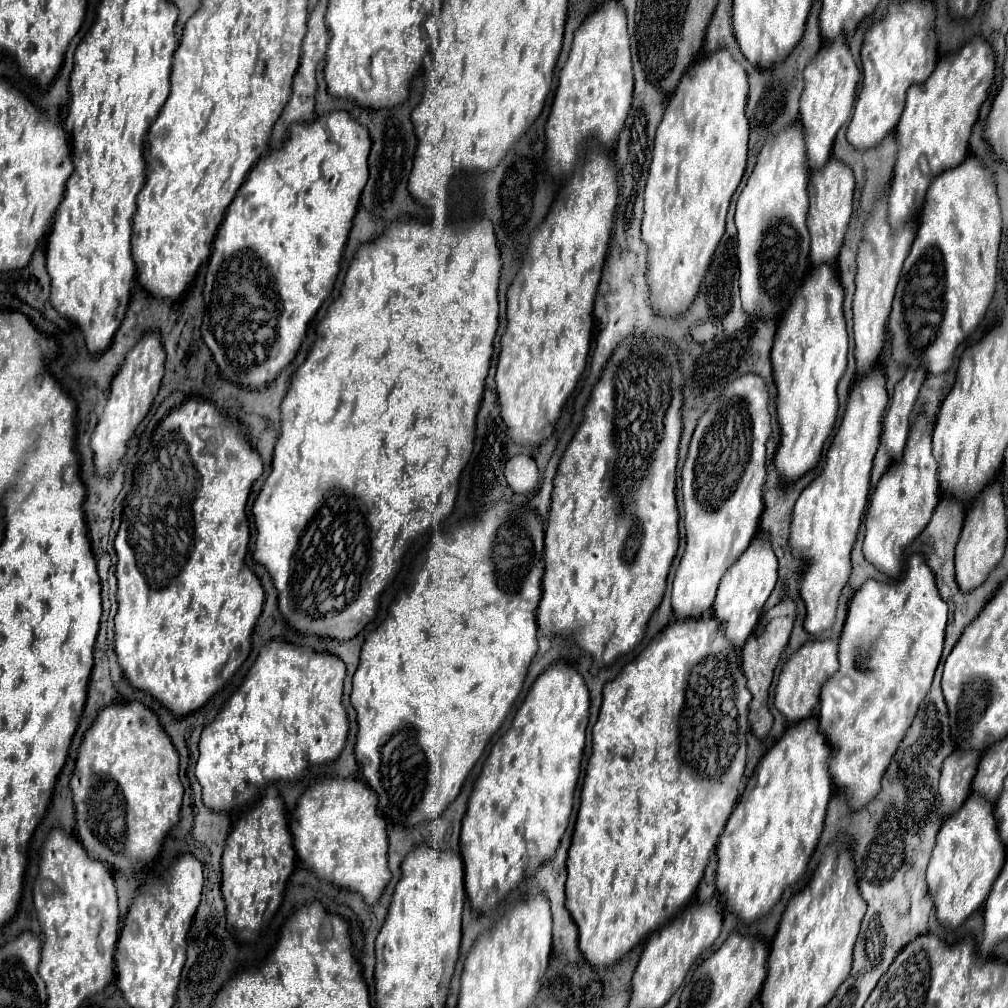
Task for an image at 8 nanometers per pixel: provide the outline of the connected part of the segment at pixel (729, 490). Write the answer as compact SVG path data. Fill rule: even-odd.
M745 374L735 382L731 382L729 386L725 386L721 396L715 398L715 402L705 410L705 414L697 422L697 428L689 444L687 460L681 468L687 546L675 572L671 592L671 606L677 618L701 616L711 608L723 572L743 554L743 550L747 550L751 538L759 528L759 518L763 514L763 486L767 480L765 448L771 438L767 404L769 404L769 392L763 378L757 374Z

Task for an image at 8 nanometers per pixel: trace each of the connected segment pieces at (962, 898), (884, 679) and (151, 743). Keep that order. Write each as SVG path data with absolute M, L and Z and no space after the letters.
M969 794L961 810L951 814L939 828L937 844L927 866L927 886L935 902L937 920L943 926L959 926L965 922L987 900L1003 860L1005 846L997 834L993 804L979 794Z
M915 554L903 574L903 580L895 580L895 582L877 582L877 580L867 580L853 596L851 604L849 604L849 612L847 612L847 620L839 638L839 670L833 678L829 678L823 688L821 688L821 698L819 698L819 728L825 734L825 738L829 740L831 746L831 764L829 764L829 772L831 778L837 786L841 786L847 792L847 800L851 808L863 808L867 802L871 802L871 798L875 798L875 794L881 788L881 776L885 774L901 738L905 736L905 730L911 726L915 714L917 714L917 706L923 702L923 698L929 692L935 668L941 660L941 650L943 650L943 638L945 638L945 624L947 624L947 604L941 600L937 584L935 584L935 576L931 572L931 568L927 566L927 560L921 554Z
M115 702L97 712L91 730L77 750L77 762L69 780L77 816L77 836L91 856L109 868L133 872L153 862L165 836L179 822L183 786L179 780L179 754L159 724L157 716L141 702Z

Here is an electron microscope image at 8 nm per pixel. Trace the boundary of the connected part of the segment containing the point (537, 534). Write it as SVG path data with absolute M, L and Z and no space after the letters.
M501 500L474 519L463 520L448 531L443 532L441 536L435 536L417 556L403 590L389 608L389 618L385 618L379 624L379 628L365 638L365 644L361 650L361 662L359 662L359 668L353 676L351 704L357 712L357 724L359 724L357 744L355 744L357 762L361 764L363 778L377 792L379 812L391 824L405 826L405 828L413 828L415 824L421 824L425 820L435 820L447 808L447 804L451 804L457 798L463 780L467 778L473 764L483 754L489 738L497 732L497 728L505 720L507 712L511 710L515 698L519 696L527 668L537 652L535 610L541 600L541 580L543 580L543 572L545 572L545 566L543 566L543 524L541 524L539 516L527 506L519 506L519 504Z

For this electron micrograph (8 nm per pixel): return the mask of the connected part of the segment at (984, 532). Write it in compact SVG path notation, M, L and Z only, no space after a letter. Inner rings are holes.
M993 482L973 500L957 542L955 572L957 572L957 584L963 592L971 592L985 582L987 574L1003 558L1005 542L1007 542L1007 514L1001 496L1001 484Z

